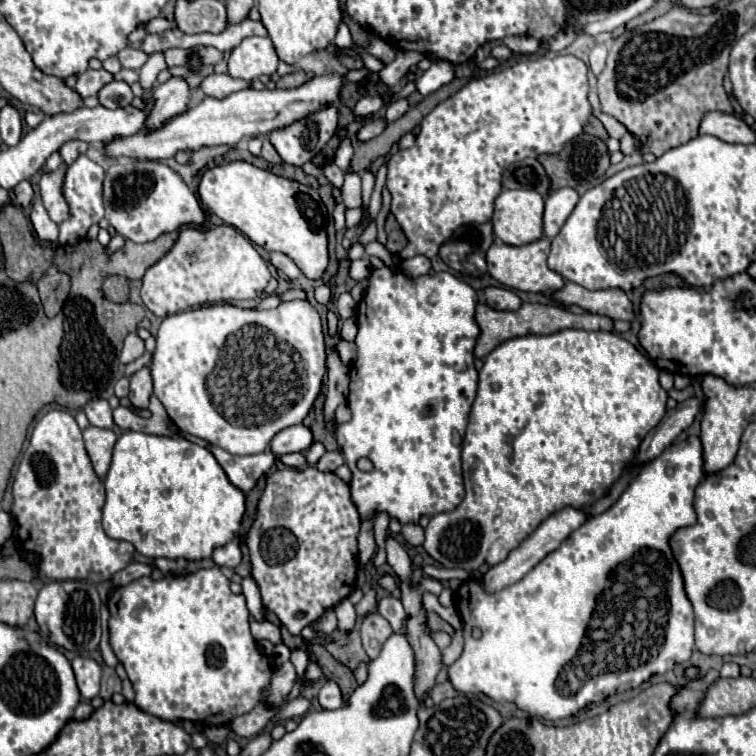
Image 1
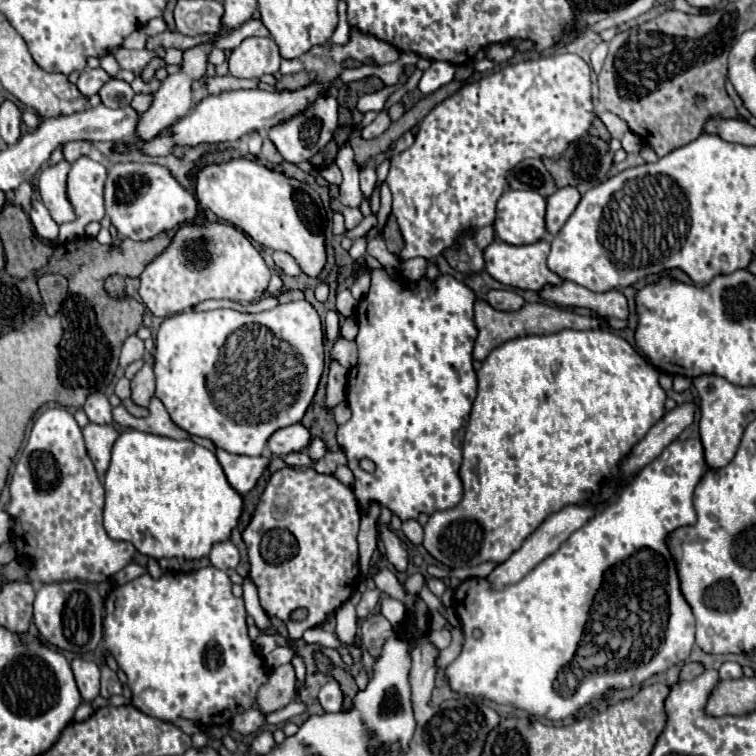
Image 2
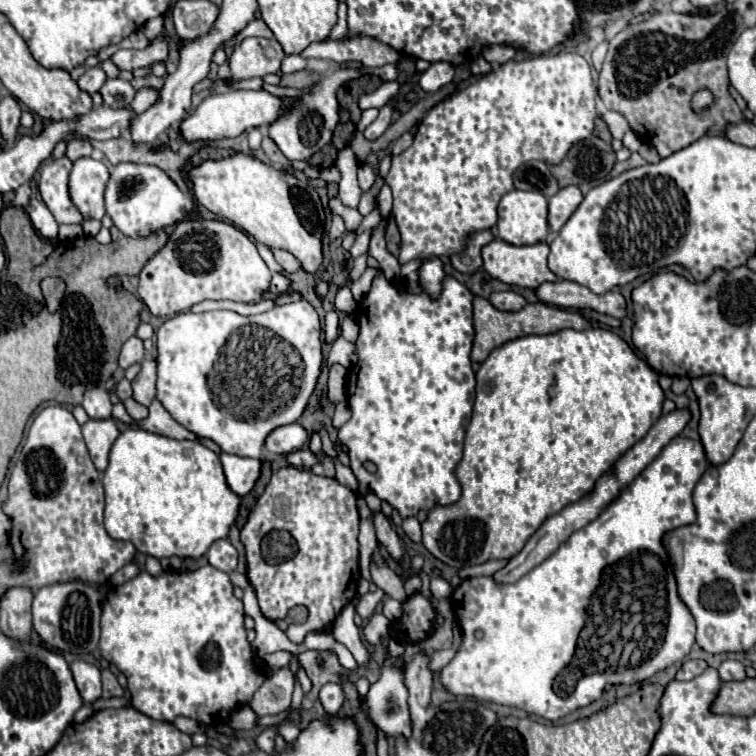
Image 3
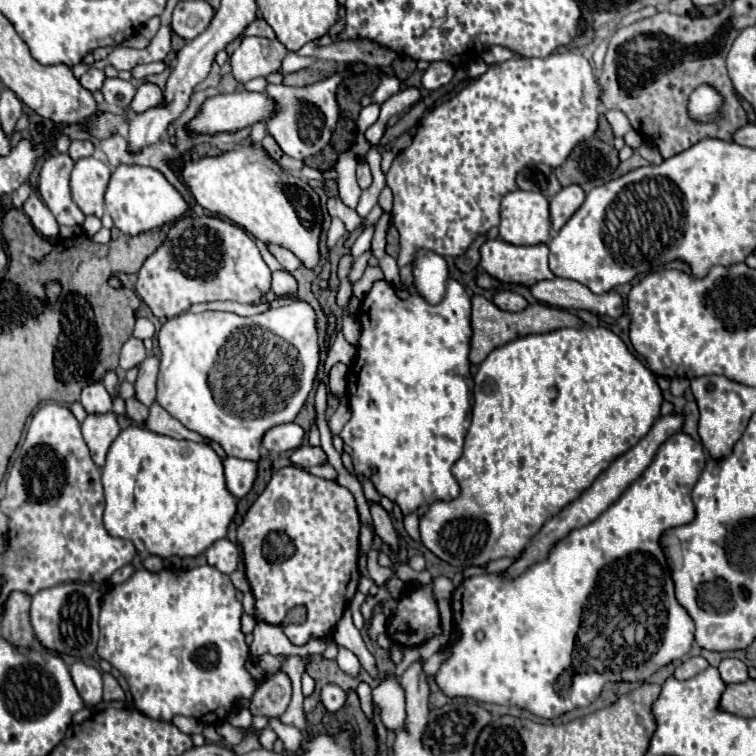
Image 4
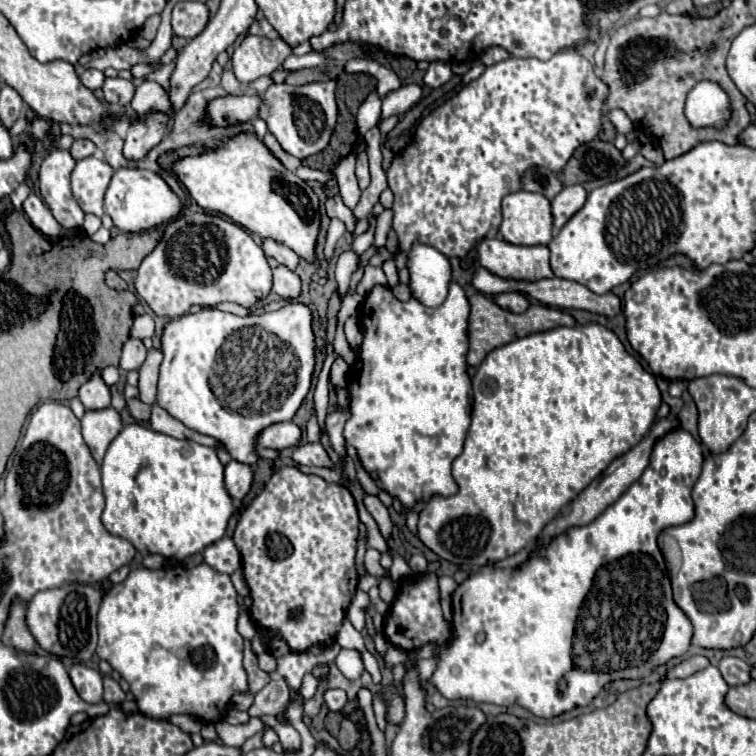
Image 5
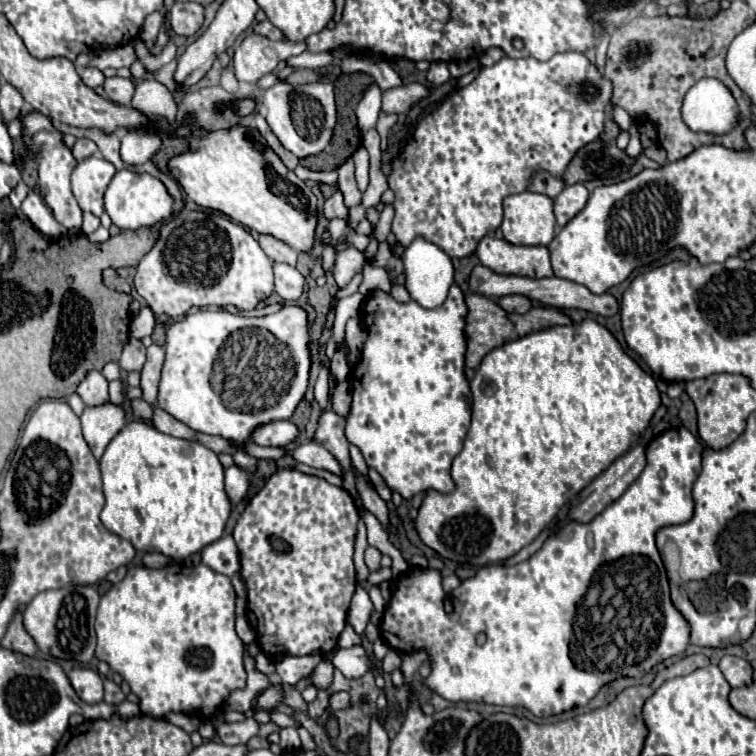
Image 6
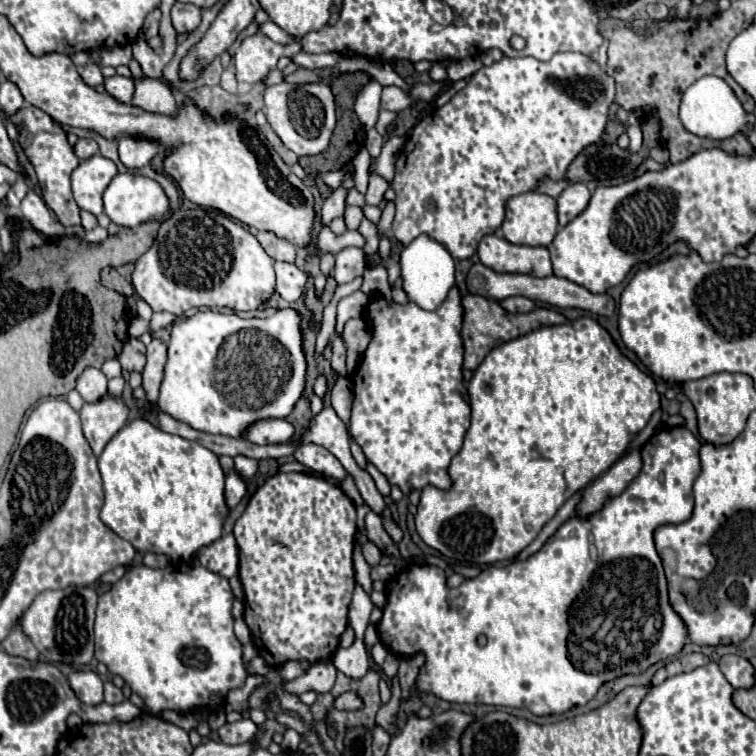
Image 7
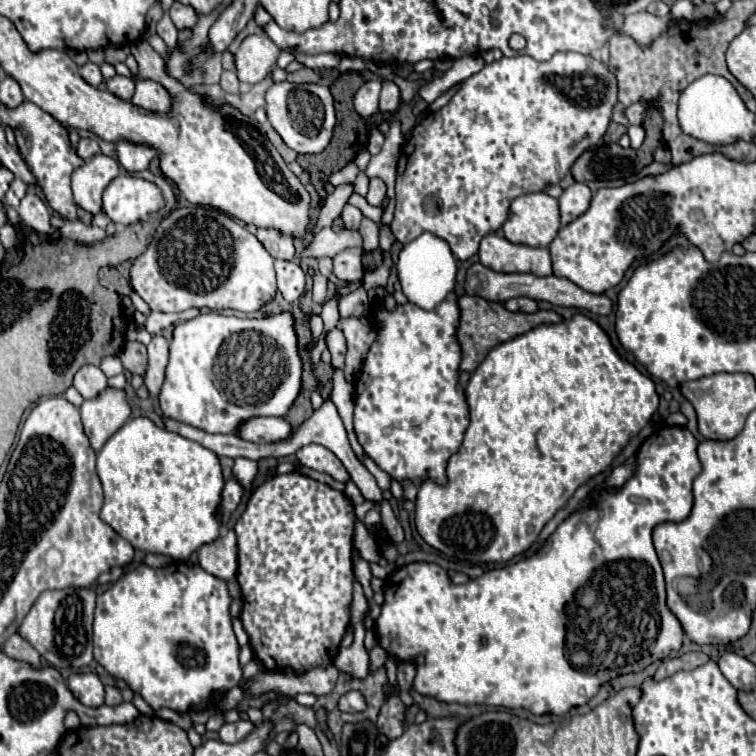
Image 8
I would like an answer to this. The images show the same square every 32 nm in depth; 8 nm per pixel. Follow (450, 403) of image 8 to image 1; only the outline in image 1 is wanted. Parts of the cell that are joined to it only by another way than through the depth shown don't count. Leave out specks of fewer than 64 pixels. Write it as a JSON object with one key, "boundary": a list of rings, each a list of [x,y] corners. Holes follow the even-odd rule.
{"boundary":[[[380,268],[370,272],[370,286],[364,294],[364,298],[358,304],[356,312],[356,322],[358,322],[358,336],[356,336],[356,346],[358,346],[358,358],[354,368],[350,370],[350,392],[348,392],[348,406],[352,410],[352,420],[338,426],[336,430],[336,440],[344,452],[346,464],[352,470],[352,500],[358,508],[360,518],[370,518],[372,512],[382,512],[386,510],[392,518],[398,518],[400,524],[410,524],[418,522],[420,516],[434,516],[438,512],[450,512],[454,510],[462,498],[464,498],[464,480],[462,480],[462,468],[460,468],[460,448],[464,440],[464,428],[468,426],[468,414],[472,408],[472,400],[476,398],[476,384],[478,384],[478,372],[474,368],[474,344],[476,338],[480,336],[480,328],[474,320],[474,308],[478,304],[478,296],[474,288],[468,284],[460,282],[448,272],[440,272],[436,276],[420,276],[420,278],[408,278],[400,270],[390,270],[390,268]],[[358,458],[368,458],[374,462],[372,472],[362,472],[358,470],[356,462]]]}

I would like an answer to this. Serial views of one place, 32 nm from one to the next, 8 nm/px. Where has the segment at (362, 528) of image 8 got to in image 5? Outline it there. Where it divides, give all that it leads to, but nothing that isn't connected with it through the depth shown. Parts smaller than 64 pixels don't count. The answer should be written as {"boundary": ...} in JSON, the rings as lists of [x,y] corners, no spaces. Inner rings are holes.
{"boundary":[[[368,548],[368,550],[366,550],[366,560],[364,560],[364,564],[366,564],[368,574],[382,576],[382,574],[386,572],[386,570],[380,566],[380,552],[374,550],[374,548]]]}

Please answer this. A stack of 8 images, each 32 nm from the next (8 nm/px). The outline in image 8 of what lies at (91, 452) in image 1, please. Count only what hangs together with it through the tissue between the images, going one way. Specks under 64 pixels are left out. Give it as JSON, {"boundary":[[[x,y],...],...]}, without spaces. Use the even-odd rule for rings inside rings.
{"boundary":[[[106,386],[100,396],[82,402],[80,414],[84,432],[90,438],[92,448],[98,452],[108,436],[112,436],[112,432],[116,432],[116,428],[120,428],[120,424],[126,424],[126,420],[130,418],[126,392]]]}

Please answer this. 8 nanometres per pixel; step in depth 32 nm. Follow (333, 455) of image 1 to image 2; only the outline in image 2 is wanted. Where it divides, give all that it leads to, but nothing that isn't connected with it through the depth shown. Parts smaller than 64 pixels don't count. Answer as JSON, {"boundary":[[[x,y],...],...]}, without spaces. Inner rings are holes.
{"boundary":[[[338,450],[338,452],[326,452],[326,454],[314,464],[314,470],[316,470],[318,474],[334,474],[334,470],[336,470],[338,464],[346,464],[346,456],[344,456],[342,450]]]}

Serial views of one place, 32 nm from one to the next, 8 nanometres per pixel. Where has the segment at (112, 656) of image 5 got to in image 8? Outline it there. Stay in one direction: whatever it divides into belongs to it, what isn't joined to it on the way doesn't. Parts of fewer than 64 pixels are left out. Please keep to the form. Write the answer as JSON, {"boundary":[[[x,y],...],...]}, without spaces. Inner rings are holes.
{"boundary":[[[174,562],[166,568],[150,568],[142,564],[98,596],[94,610],[94,660],[114,678],[124,680],[154,710],[170,708],[184,714],[200,702],[208,702],[210,696],[238,686],[242,678],[238,642],[228,608],[230,594],[226,582],[204,572],[200,566]]]}

